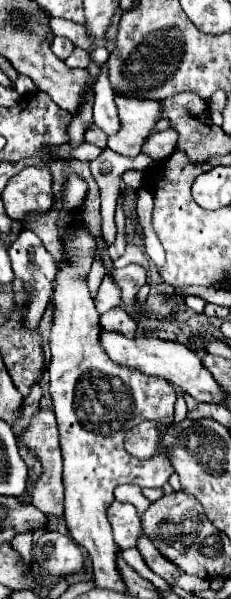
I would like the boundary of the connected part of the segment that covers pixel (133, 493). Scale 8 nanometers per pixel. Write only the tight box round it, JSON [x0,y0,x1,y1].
[115,484,149,514]

